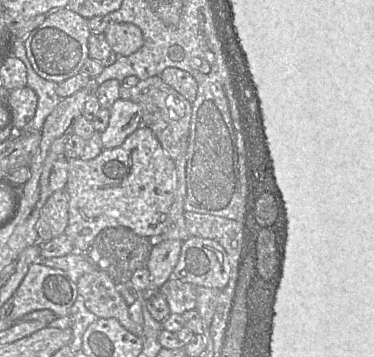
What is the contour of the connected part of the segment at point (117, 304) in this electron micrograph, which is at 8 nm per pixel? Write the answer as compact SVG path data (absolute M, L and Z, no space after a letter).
M94 270L80 277L76 286L78 295L90 312L98 318L115 318L130 333L142 336L144 326L130 318L129 306L106 273Z

